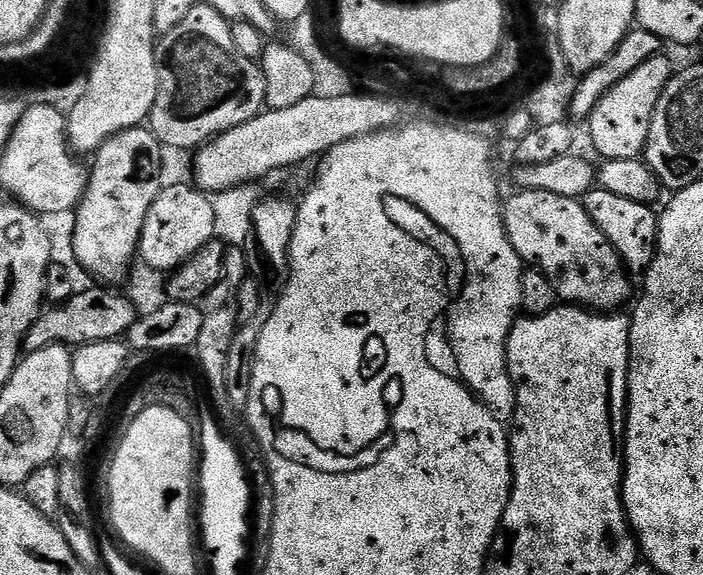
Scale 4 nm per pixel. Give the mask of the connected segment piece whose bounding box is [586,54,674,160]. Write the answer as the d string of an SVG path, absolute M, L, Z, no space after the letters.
M661 54L650 58L650 62L642 62L638 70L626 74L622 82L618 82L594 106L592 115L586 121L588 132L592 135L592 144L596 152L604 160L639 160L643 157L644 148L650 138L650 122L654 118L654 110L658 106L658 98L662 98L662 90L672 81L674 67Z

